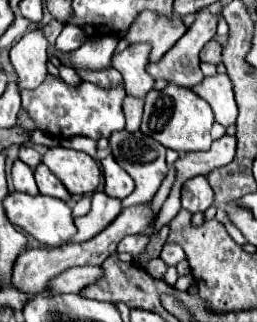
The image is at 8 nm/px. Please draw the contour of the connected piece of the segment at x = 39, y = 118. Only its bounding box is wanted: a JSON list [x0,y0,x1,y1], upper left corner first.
[23,75,125,141]

